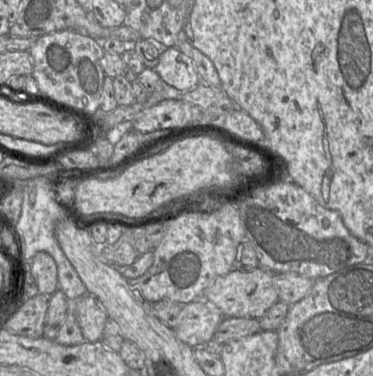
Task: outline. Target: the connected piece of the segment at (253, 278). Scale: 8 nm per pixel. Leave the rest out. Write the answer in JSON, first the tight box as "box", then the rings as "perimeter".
{"box":[201,268,279,319],"perimeter":[[[262,268],[252,271],[233,269],[217,279],[201,297],[215,306],[224,317],[255,319],[262,317],[270,307],[279,301],[278,292],[274,286],[274,273]]]}

